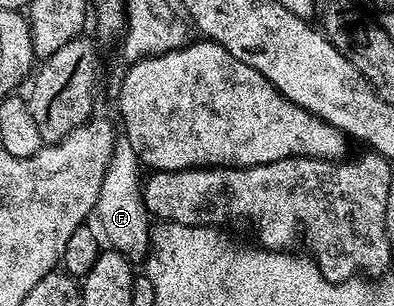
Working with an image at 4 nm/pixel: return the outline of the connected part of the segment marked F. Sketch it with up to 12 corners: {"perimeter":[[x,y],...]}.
{"perimeter":[[117,134],[86,224],[134,265],[147,260],[142,166]]}

